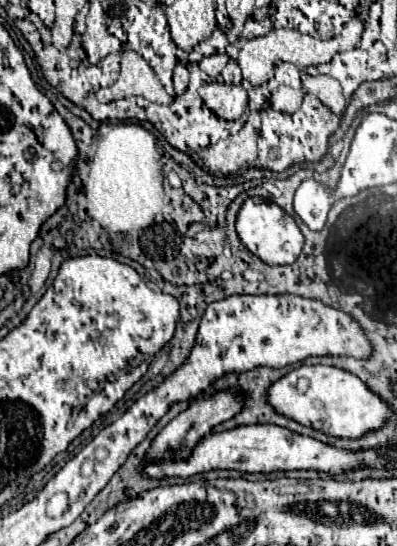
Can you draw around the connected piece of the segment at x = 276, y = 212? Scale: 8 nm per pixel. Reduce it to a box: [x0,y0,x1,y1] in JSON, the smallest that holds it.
[236,197,304,265]

